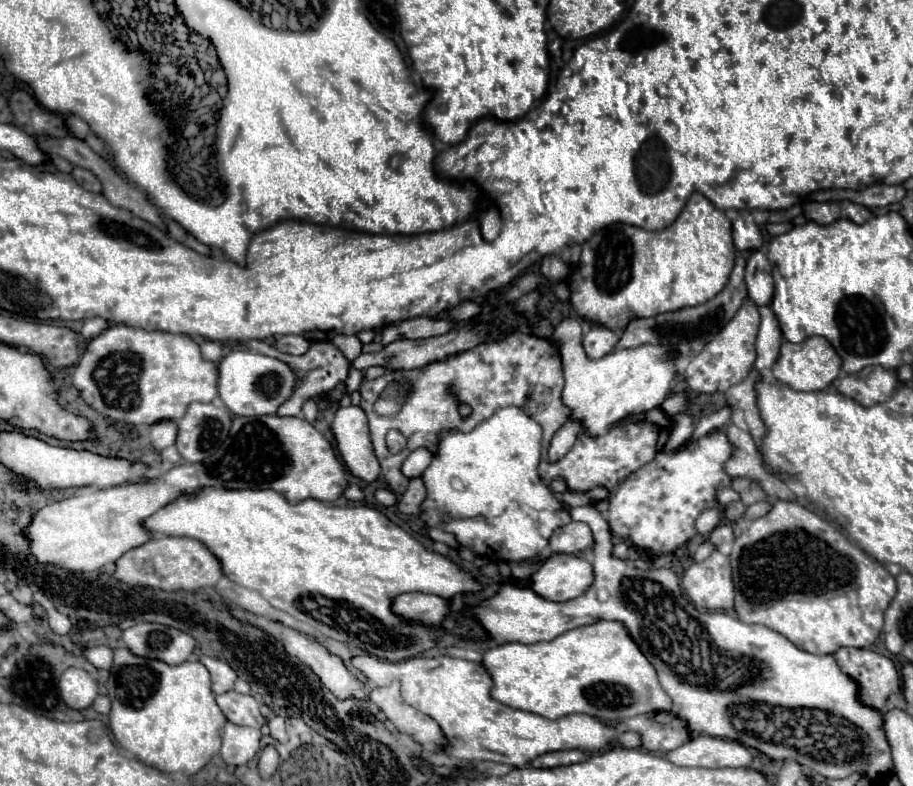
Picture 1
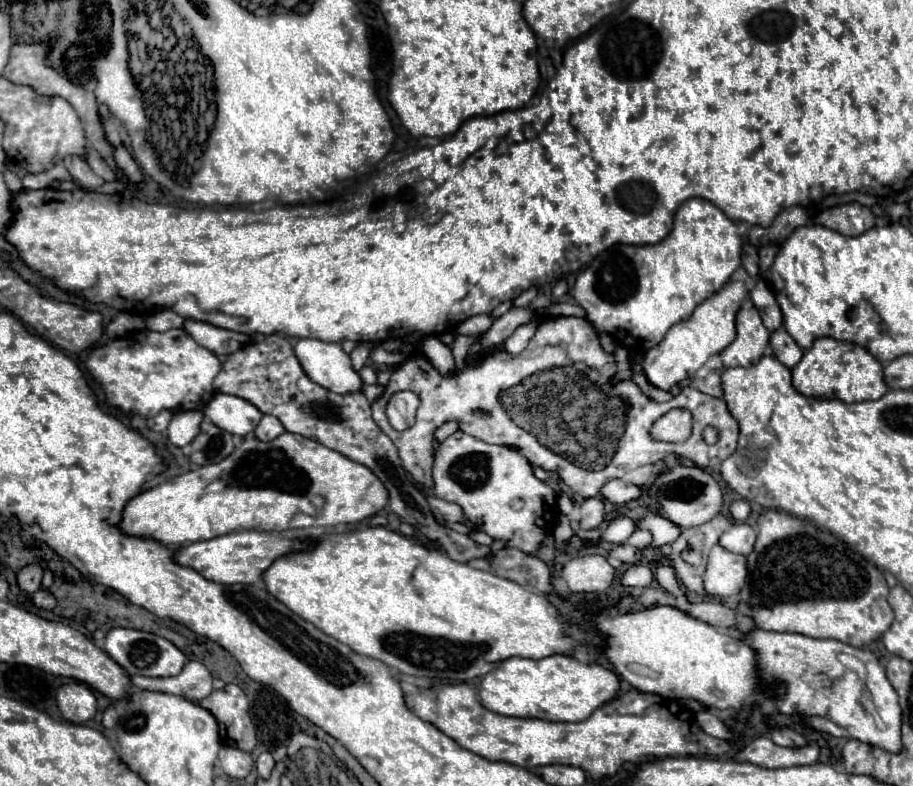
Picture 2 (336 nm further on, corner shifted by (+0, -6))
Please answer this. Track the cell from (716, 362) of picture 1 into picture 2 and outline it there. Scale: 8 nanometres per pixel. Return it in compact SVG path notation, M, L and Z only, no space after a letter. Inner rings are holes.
M754 307L740 309L736 315L736 339L720 353L724 369L728 367L750 367L760 361L768 345L770 333L764 327Z

